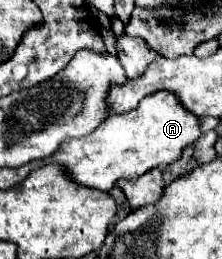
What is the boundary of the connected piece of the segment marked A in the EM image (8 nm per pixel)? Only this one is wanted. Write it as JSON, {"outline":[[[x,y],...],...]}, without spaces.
{"outline":[[[154,92],[132,112],[112,114],[92,134],[66,140],[54,156],[36,164],[58,162],[78,184],[108,192],[118,178],[136,178],[152,168],[162,170],[164,166],[174,164],[182,156],[182,150],[194,144],[200,136],[200,118],[182,108],[174,92]]]}

